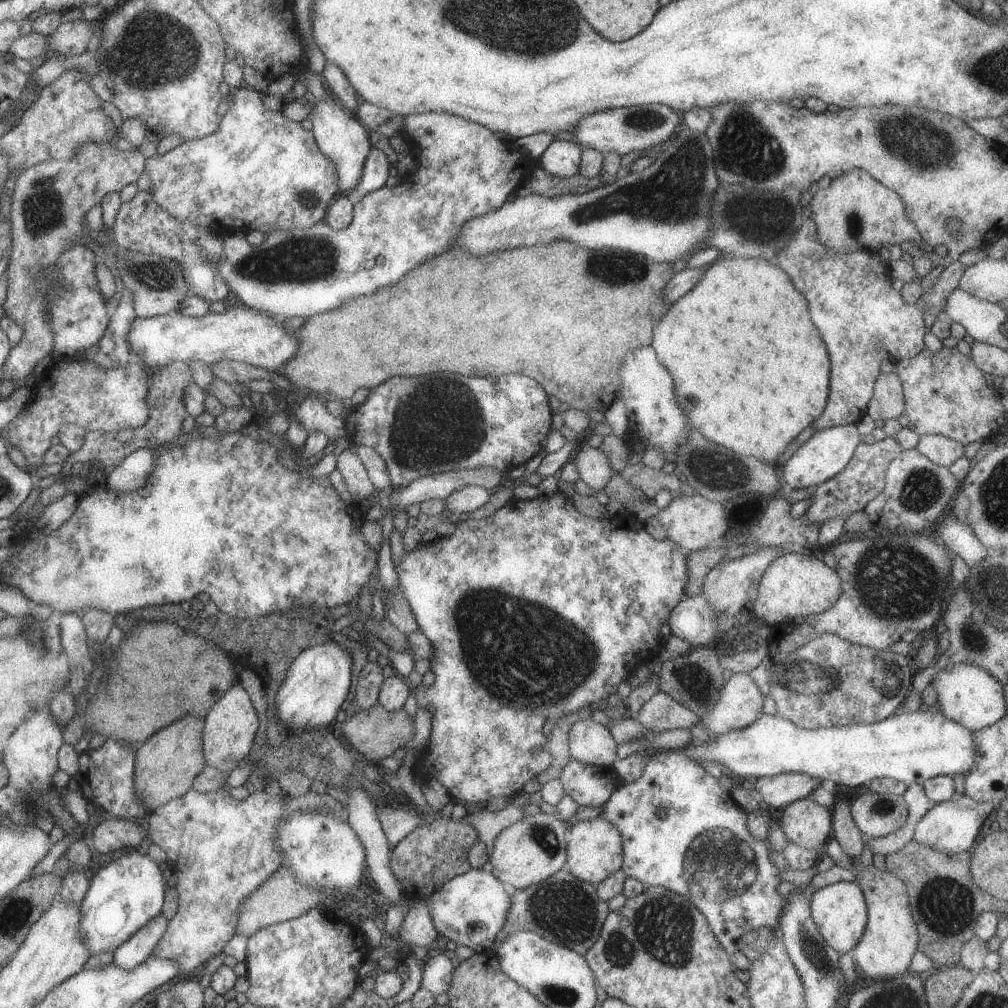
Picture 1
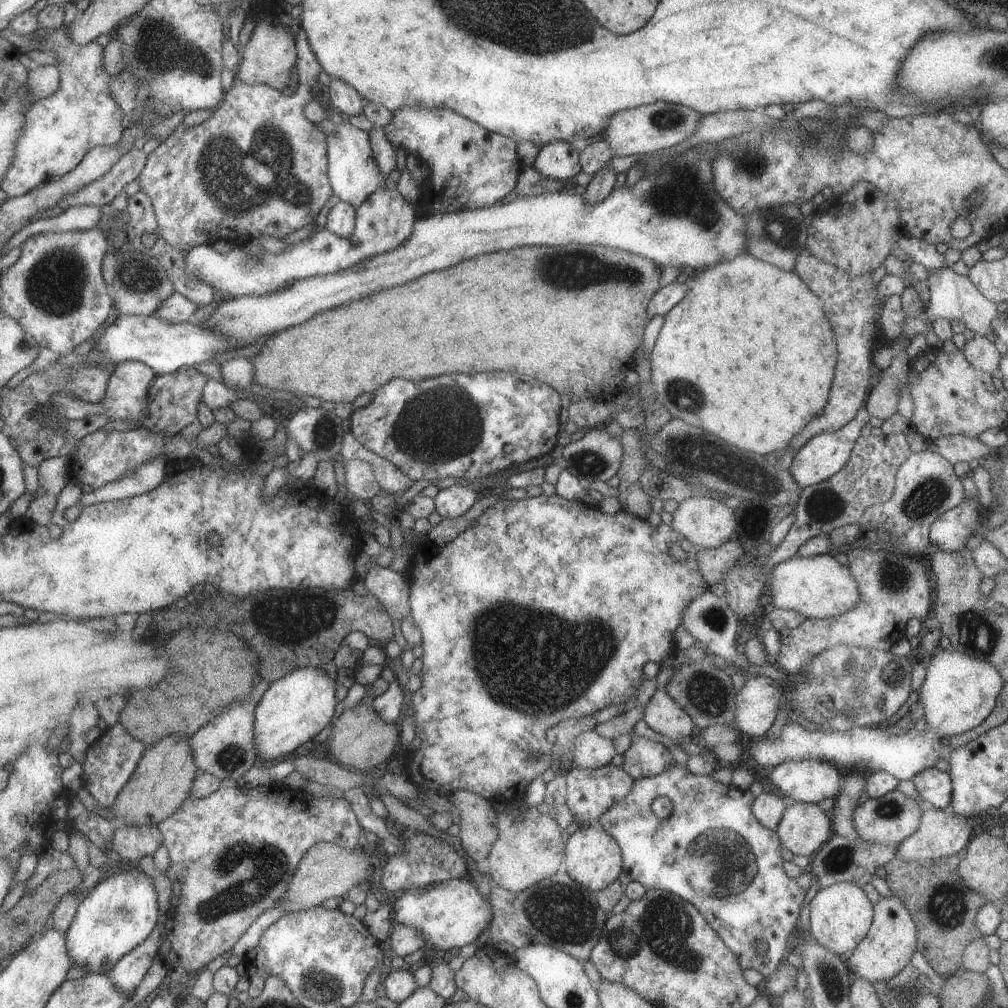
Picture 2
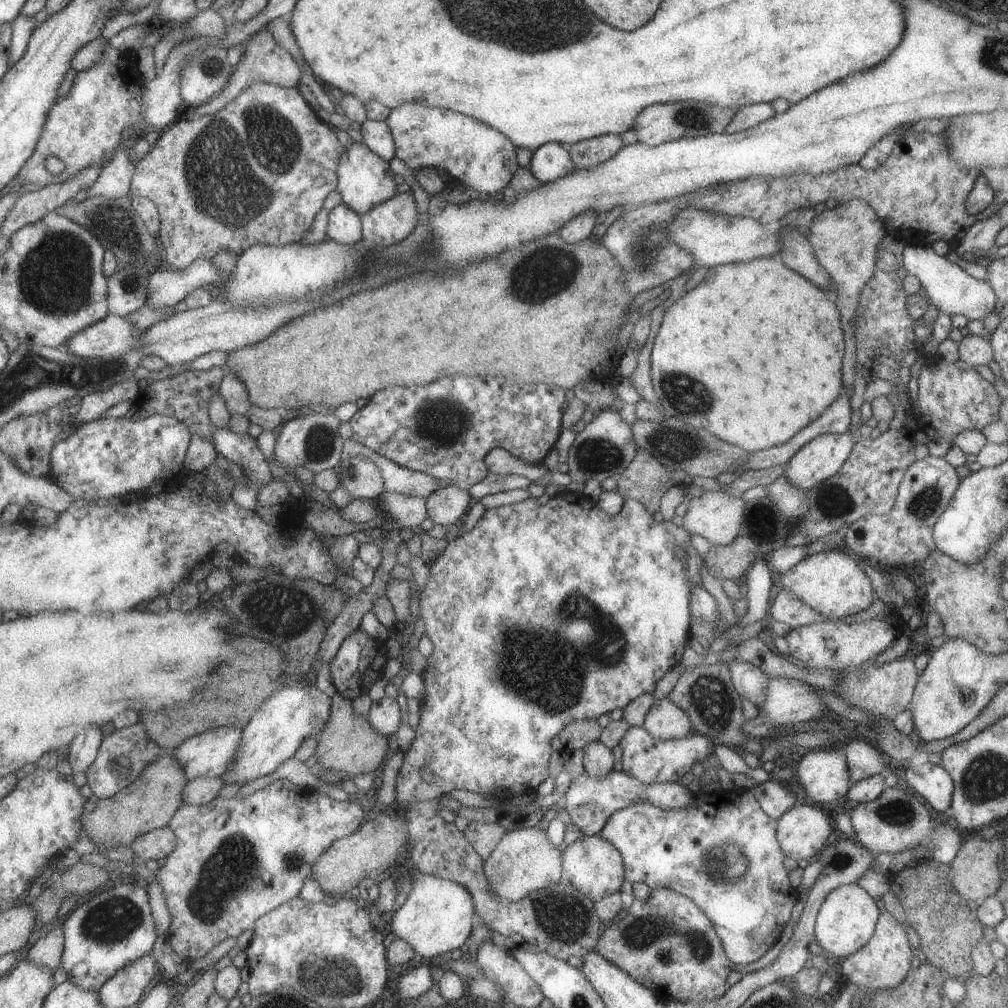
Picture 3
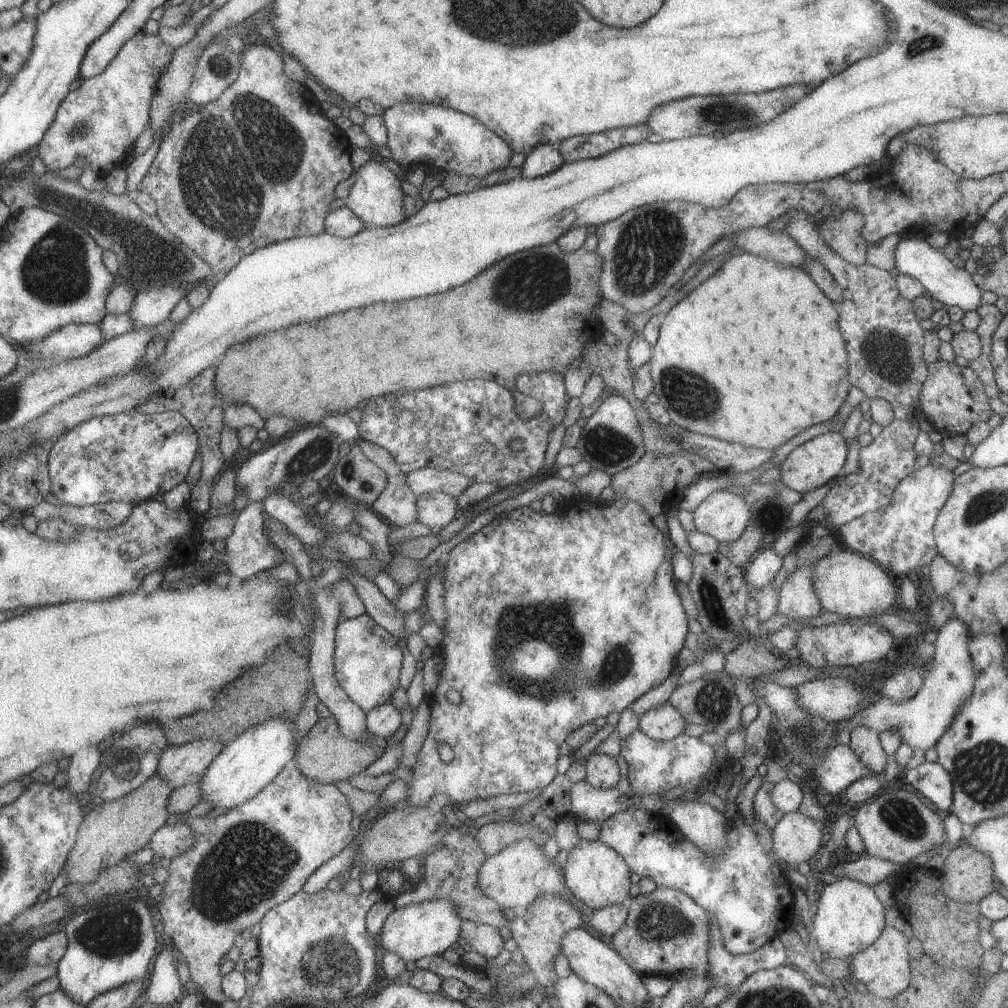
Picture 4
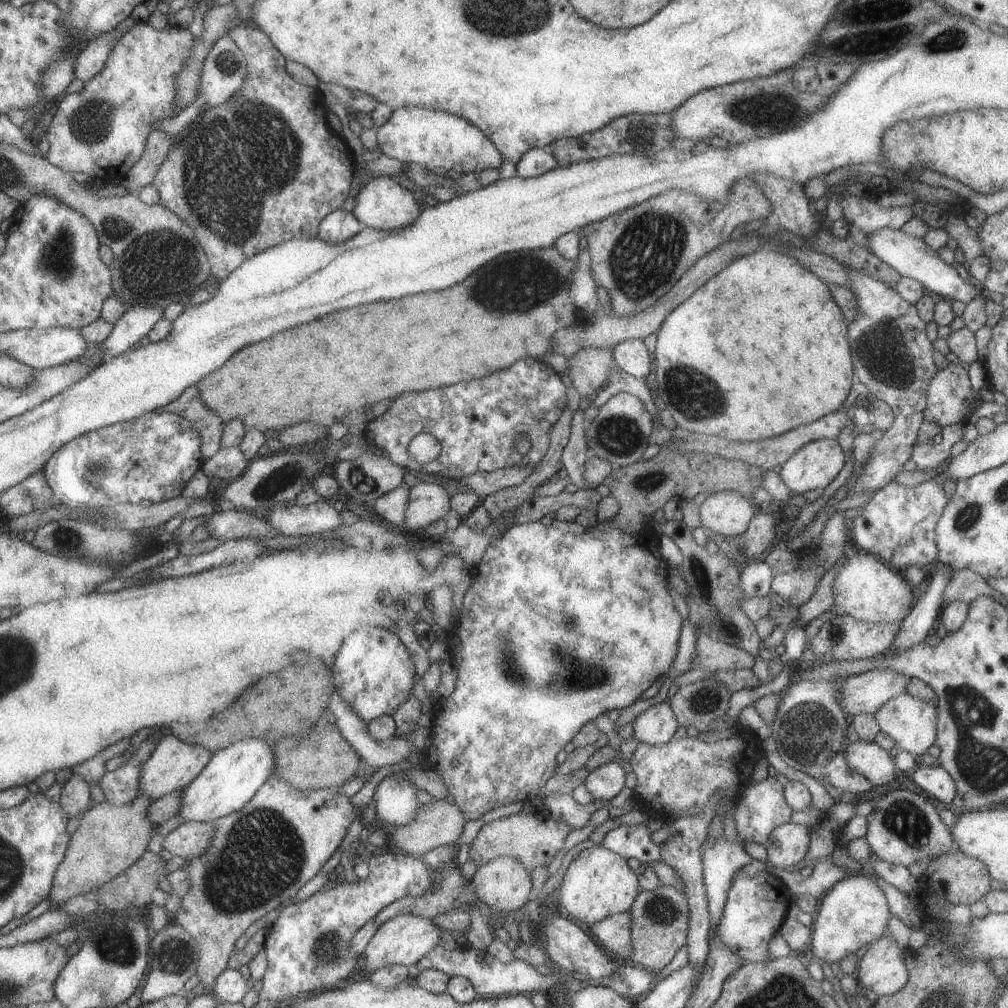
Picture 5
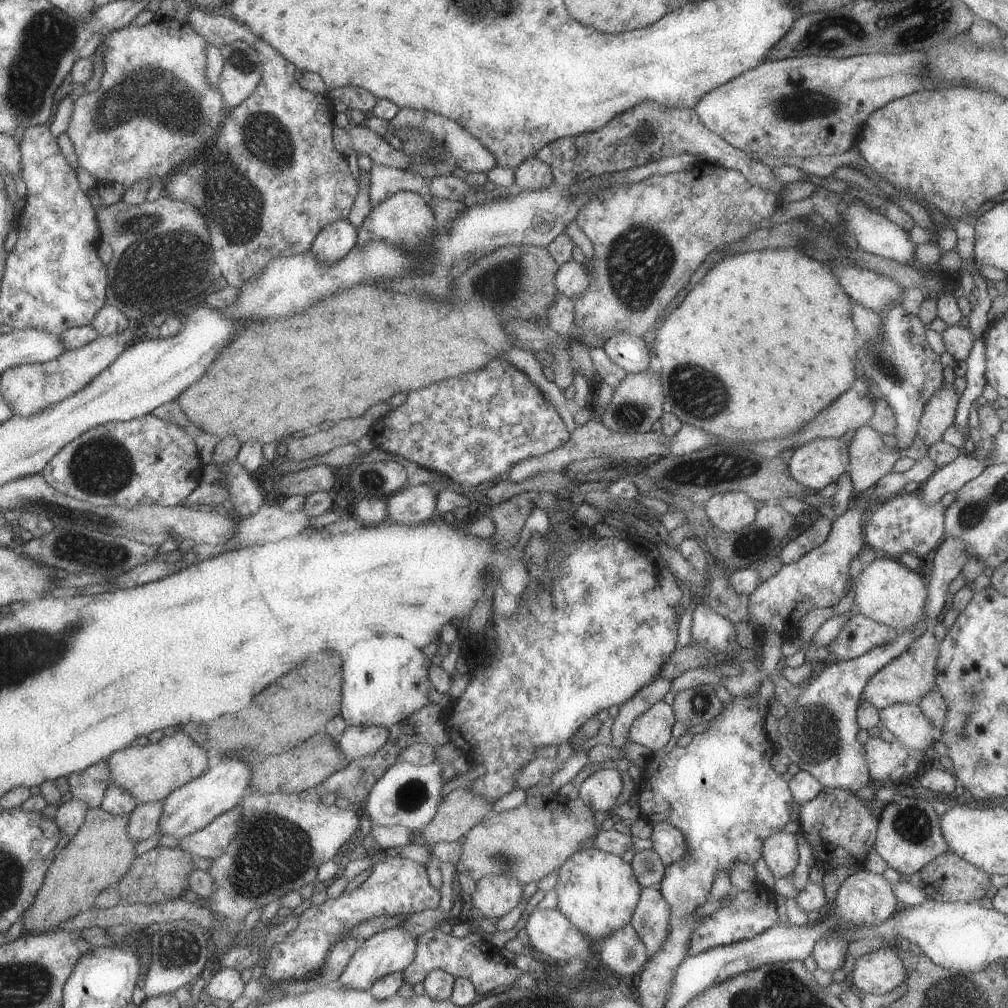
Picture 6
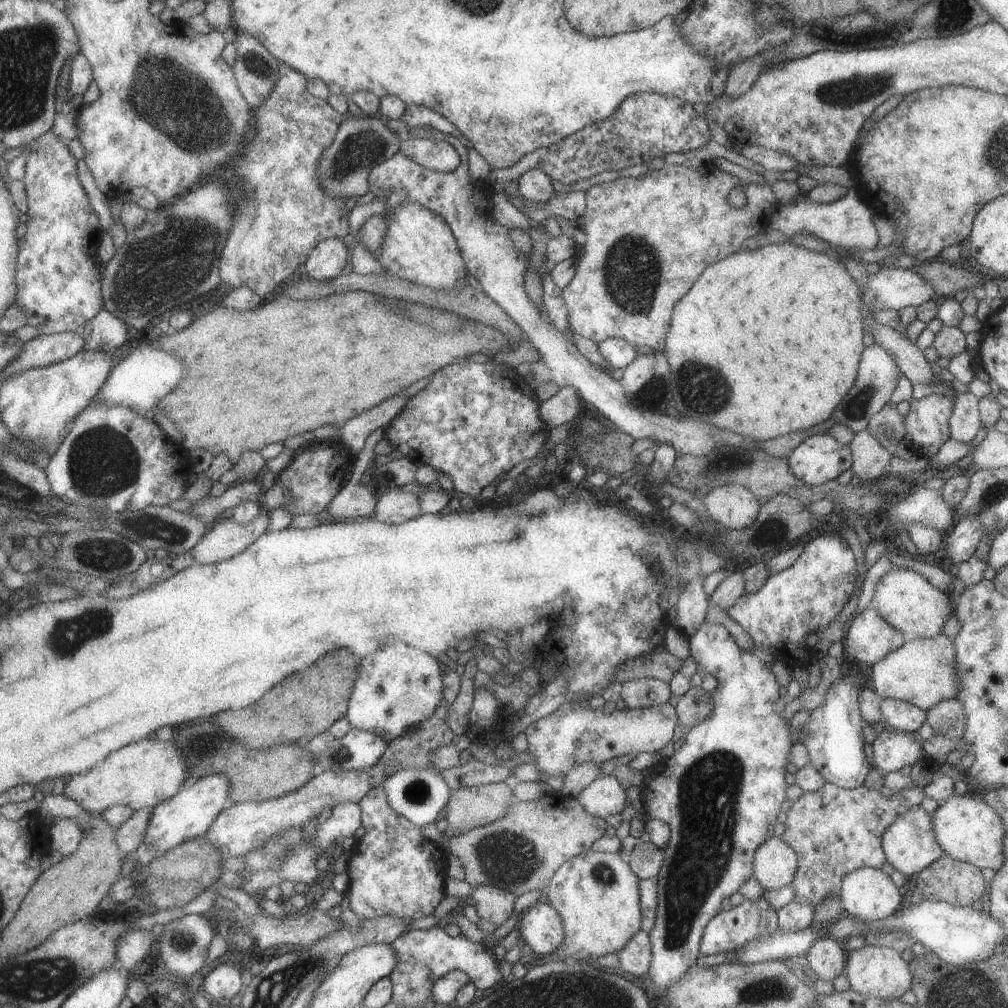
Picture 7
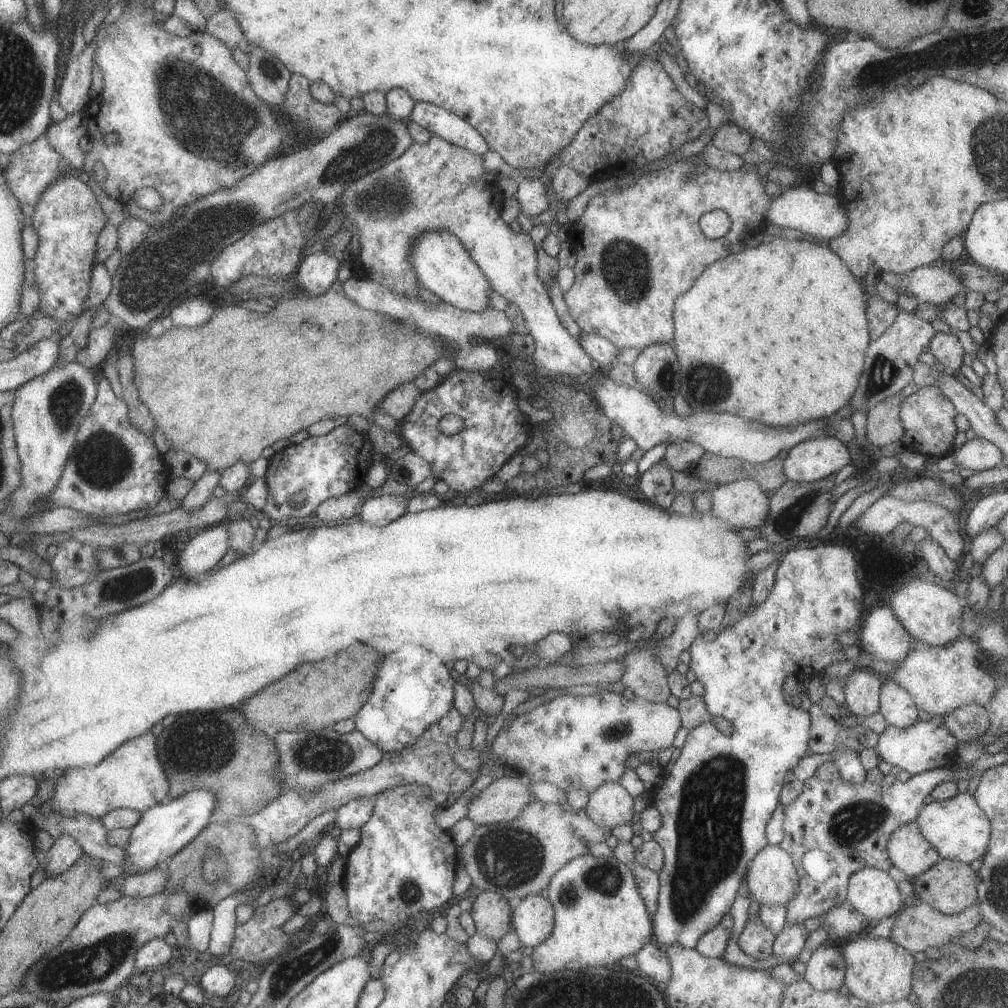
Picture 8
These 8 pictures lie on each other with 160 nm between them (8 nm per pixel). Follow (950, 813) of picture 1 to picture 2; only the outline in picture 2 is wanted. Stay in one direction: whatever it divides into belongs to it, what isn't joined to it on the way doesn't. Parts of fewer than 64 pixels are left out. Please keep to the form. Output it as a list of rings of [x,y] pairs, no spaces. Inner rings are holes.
[[[926,807],[923,809],[917,830],[902,840],[894,852],[894,859],[905,861],[937,861],[955,856],[963,851],[971,836],[972,818],[967,822],[963,815],[946,816],[941,809]]]

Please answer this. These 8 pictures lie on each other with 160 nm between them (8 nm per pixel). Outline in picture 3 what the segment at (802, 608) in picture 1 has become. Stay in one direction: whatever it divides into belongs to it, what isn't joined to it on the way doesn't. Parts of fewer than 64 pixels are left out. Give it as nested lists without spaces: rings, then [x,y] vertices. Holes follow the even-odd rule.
[[[823,550],[820,553],[807,554],[795,566],[789,567],[785,572],[781,573],[779,578],[782,589],[789,591],[793,596],[801,600],[801,602],[804,602],[813,610],[824,614],[829,619],[839,620],[842,616],[844,617],[855,614],[860,610],[865,610],[876,598],[869,578],[859,568],[859,564],[852,557],[849,557],[847,552]]]

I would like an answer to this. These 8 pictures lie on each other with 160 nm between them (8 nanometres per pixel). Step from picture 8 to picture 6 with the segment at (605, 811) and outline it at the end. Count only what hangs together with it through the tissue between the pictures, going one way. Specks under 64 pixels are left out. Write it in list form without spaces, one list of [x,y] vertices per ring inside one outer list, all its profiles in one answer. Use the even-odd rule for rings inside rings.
[[[601,769],[588,776],[577,787],[578,797],[592,811],[610,810],[621,792],[621,775],[617,769]]]

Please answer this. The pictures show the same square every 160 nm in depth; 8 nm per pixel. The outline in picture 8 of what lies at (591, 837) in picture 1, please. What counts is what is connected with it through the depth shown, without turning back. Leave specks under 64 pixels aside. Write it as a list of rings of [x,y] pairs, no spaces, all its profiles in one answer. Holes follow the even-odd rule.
[[[587,852],[572,858],[552,874],[544,893],[554,910],[551,934],[528,951],[533,970],[538,973],[578,971],[587,967],[615,967],[623,958],[636,955],[642,946],[653,942],[651,915],[645,908],[632,872],[615,857],[596,857]]]

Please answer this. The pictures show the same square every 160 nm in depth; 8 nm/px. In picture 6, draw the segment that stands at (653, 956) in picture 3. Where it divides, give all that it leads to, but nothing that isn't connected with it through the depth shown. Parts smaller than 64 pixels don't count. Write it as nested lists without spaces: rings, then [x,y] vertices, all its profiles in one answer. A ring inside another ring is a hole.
[[[640,887],[630,925],[646,946],[648,958],[661,946],[667,936],[668,914],[667,903],[657,887]]]

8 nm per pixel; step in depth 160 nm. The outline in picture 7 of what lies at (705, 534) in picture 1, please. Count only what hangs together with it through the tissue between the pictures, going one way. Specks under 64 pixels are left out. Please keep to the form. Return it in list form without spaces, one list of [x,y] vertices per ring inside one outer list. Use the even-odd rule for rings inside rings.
[[[729,483],[711,490],[703,498],[708,516],[727,530],[749,526],[762,502],[743,485]]]

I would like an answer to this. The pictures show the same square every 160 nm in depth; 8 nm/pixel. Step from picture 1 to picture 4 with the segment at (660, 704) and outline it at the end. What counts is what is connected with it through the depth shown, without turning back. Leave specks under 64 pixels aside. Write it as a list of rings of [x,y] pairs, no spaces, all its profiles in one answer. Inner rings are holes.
[[[668,702],[649,709],[638,717],[638,729],[656,741],[668,741],[680,735],[686,722]]]

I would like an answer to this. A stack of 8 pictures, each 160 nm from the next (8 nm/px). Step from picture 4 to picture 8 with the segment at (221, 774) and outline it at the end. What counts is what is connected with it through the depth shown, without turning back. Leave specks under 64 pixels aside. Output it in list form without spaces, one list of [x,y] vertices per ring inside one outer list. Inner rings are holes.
[[[195,789],[169,802],[156,804],[140,813],[139,820],[132,826],[123,849],[120,867],[129,875],[142,873],[155,865],[164,865],[179,852],[205,825],[214,811],[215,797],[209,791]]]

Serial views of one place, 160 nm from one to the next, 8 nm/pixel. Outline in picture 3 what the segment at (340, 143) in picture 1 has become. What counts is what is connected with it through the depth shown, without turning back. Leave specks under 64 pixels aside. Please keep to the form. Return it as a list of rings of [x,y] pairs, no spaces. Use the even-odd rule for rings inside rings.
[[[352,143],[339,159],[336,170],[336,190],[342,203],[358,215],[364,215],[372,206],[384,203],[395,196],[393,173],[386,160],[372,153],[365,144]]]

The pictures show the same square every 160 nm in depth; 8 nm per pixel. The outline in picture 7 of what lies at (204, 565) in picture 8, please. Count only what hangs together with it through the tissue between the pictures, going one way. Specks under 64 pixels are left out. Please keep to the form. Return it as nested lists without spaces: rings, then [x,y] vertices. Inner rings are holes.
[[[261,510],[247,524],[237,524],[228,519],[218,519],[209,530],[198,538],[197,544],[188,553],[195,565],[218,563],[246,549],[258,536],[266,532],[270,517]]]

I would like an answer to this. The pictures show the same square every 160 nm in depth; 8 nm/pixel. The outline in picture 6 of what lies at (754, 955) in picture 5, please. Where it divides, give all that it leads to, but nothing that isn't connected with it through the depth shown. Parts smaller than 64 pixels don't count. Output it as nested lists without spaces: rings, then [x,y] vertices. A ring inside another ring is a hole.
[[[757,880],[751,881],[751,885],[753,888],[749,890],[734,892],[728,906],[721,907],[699,920],[690,936],[689,955],[753,938],[778,922],[775,893],[761,886]]]

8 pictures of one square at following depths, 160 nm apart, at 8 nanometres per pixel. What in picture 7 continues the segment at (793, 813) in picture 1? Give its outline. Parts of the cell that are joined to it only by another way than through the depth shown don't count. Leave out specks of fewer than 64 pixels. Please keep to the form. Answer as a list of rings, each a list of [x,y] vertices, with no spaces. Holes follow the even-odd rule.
[[[775,836],[762,842],[754,852],[752,876],[763,891],[777,890],[793,880],[797,866],[795,853]]]

